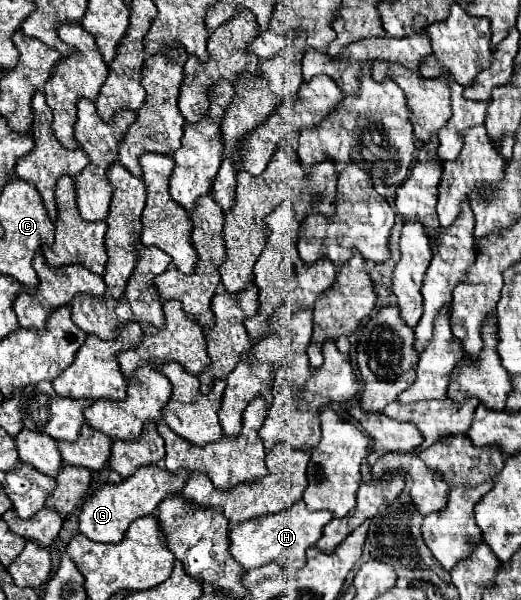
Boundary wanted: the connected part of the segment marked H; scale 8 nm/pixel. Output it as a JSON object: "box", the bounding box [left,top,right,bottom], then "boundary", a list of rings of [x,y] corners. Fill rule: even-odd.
{"box":[230,500,334,578],"boundary":[[[298,500],[290,508],[276,512],[272,516],[258,516],[258,518],[246,520],[244,524],[234,524],[230,530],[230,540],[232,540],[230,554],[246,570],[262,566],[260,568],[264,568],[264,576],[268,578],[276,576],[282,568],[299,570],[298,568],[302,568],[304,558],[306,558],[306,548],[318,542],[318,538],[322,536],[322,528],[332,518],[334,514],[330,510],[308,510],[304,500]],[[283,558],[288,558],[290,564],[285,564]]]}

